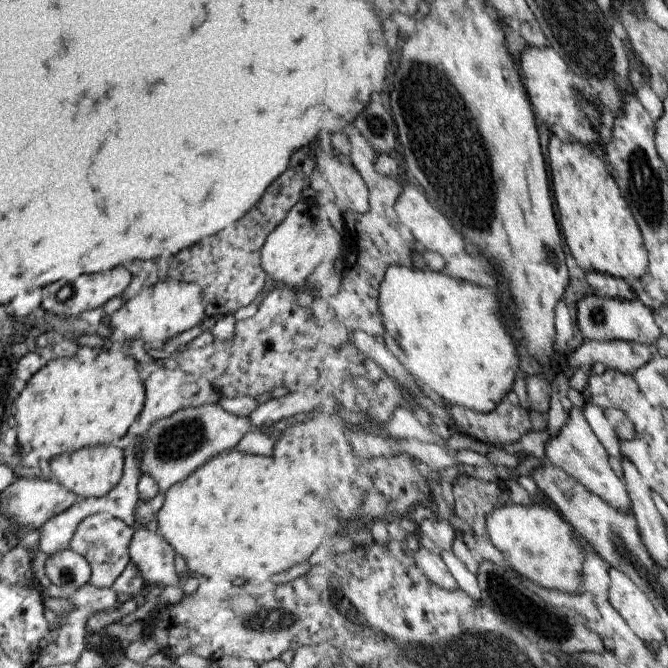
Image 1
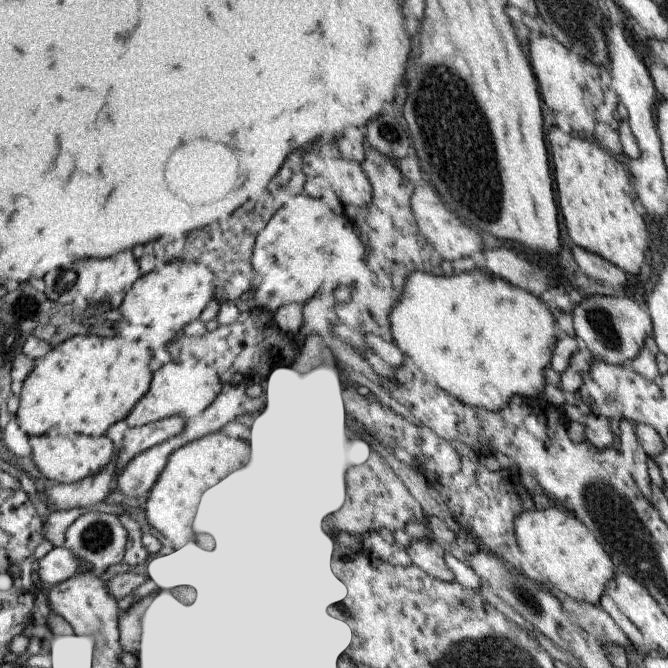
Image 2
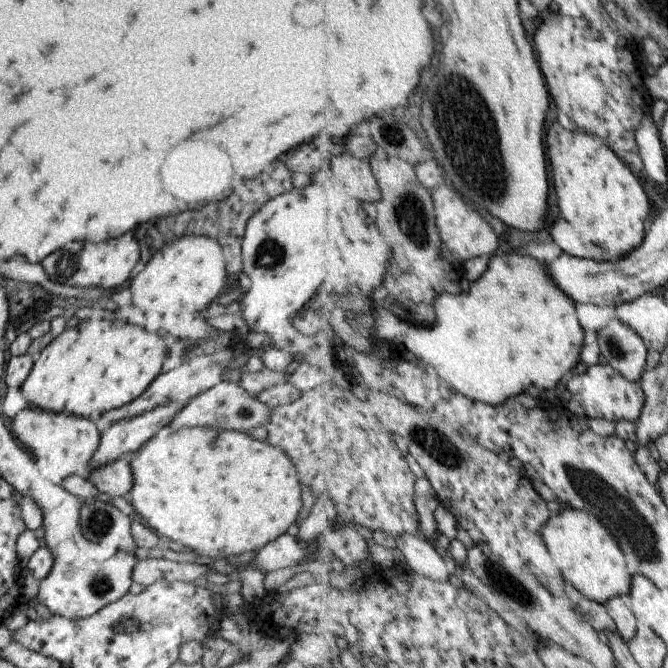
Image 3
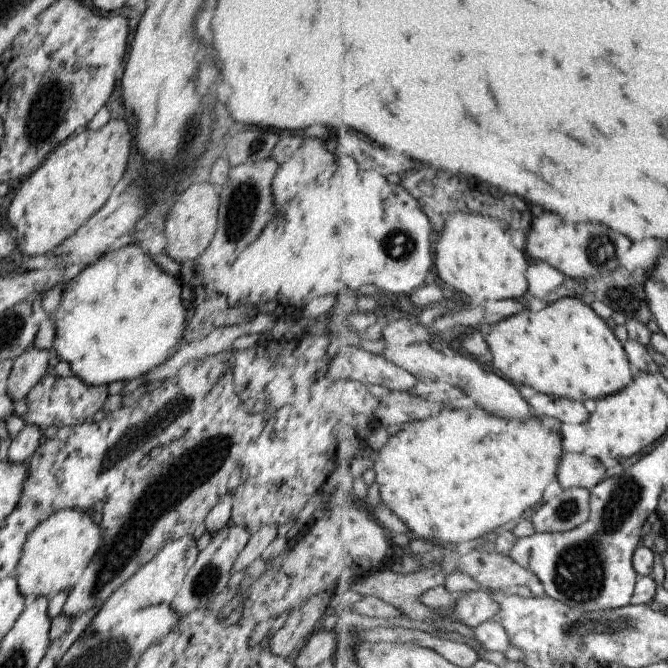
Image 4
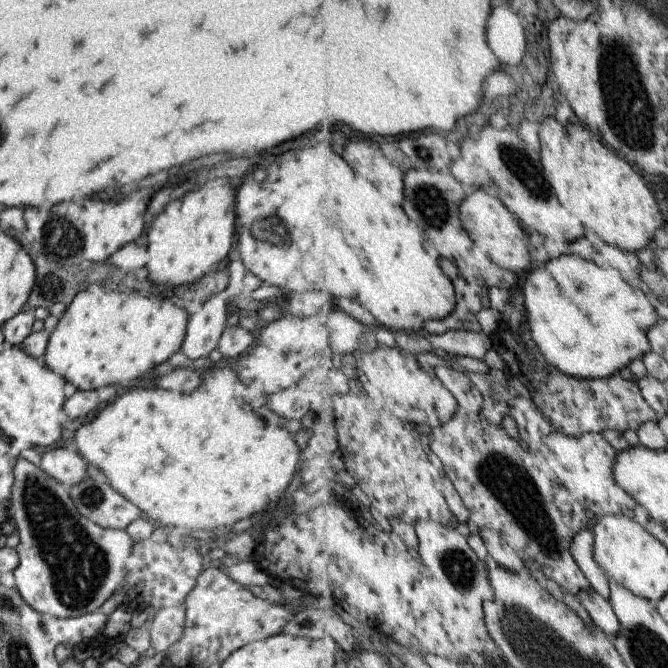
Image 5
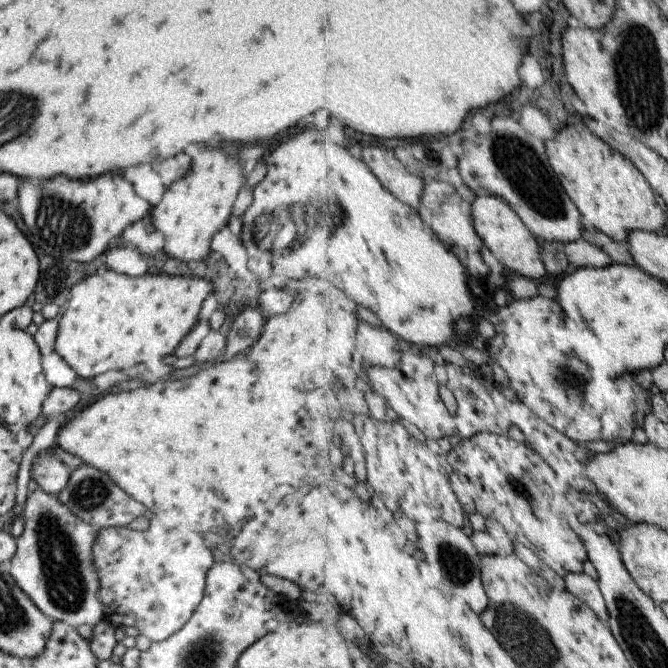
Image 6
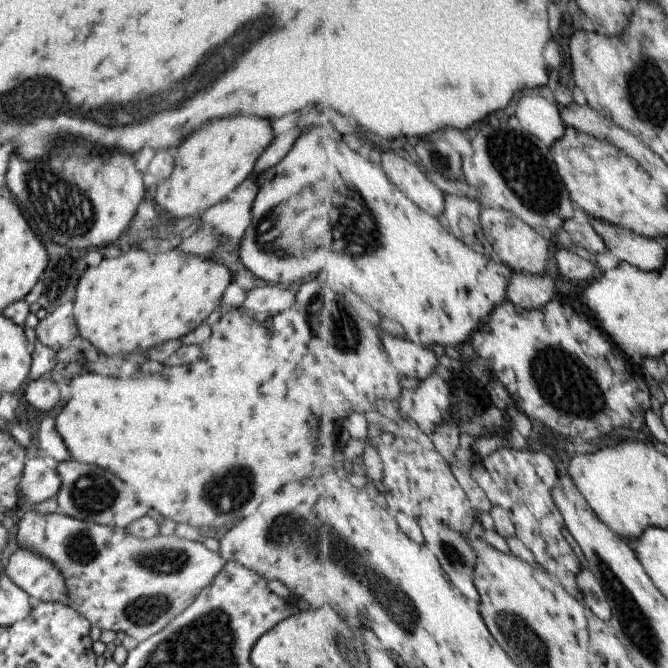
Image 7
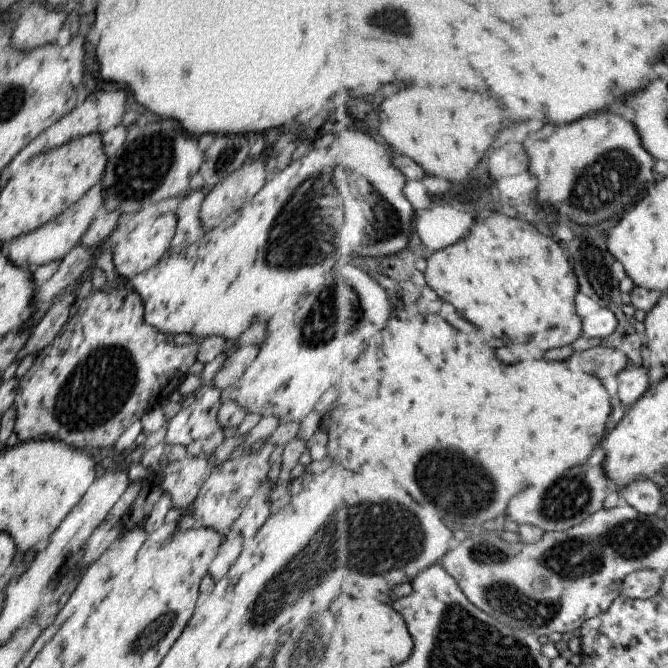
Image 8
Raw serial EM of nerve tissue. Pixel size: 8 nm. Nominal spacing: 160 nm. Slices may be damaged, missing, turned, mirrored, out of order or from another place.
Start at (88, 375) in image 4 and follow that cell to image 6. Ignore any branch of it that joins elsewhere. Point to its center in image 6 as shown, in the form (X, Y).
(619, 321)

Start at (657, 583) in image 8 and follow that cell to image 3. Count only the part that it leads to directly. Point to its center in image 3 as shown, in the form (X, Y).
(83, 578)

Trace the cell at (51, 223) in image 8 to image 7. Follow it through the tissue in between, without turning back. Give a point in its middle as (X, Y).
(629, 247)

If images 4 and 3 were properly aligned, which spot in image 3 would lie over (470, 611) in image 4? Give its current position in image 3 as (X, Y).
(197, 611)

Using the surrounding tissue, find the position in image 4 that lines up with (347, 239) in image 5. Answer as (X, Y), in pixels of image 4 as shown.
(320, 239)

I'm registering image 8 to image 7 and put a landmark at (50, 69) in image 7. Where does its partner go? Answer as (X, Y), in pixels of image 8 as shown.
(617, 69)

